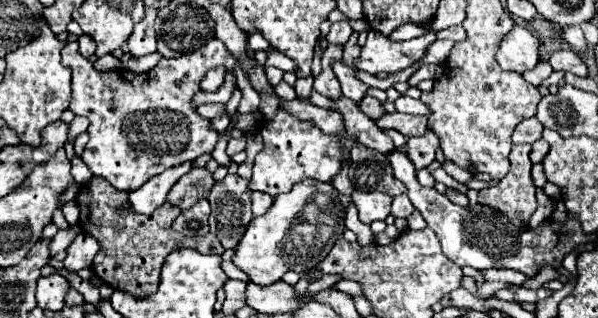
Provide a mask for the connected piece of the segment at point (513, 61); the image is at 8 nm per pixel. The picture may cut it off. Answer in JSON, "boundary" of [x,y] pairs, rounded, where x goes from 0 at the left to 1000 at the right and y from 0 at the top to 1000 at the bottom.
{"boundary":[[[860,82],[853,107],[843,113],[829,189],[839,220],[856,220],[870,233],[890,220],[903,189],[900,119],[876,82]]]}

